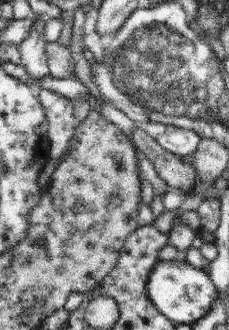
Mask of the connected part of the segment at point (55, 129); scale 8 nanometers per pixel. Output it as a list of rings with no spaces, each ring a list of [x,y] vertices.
[[[35,89],[48,120],[48,156],[60,161],[68,155],[68,149],[74,139],[78,119],[75,117],[74,104],[71,99],[56,94],[48,89]]]

